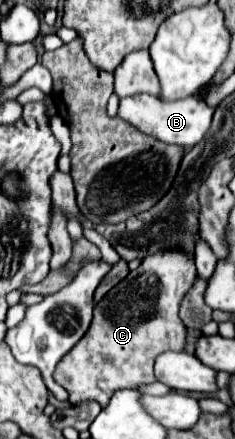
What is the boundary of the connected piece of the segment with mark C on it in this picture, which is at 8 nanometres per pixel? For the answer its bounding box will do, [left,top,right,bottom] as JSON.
[54,250,196,406]

